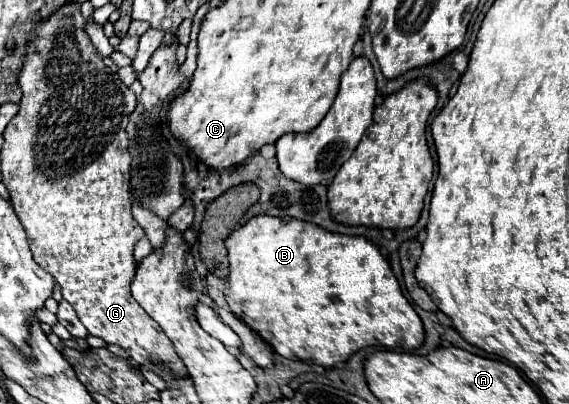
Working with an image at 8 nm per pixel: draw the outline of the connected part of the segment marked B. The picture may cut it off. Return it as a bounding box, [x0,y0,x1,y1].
[226,215,424,367]

